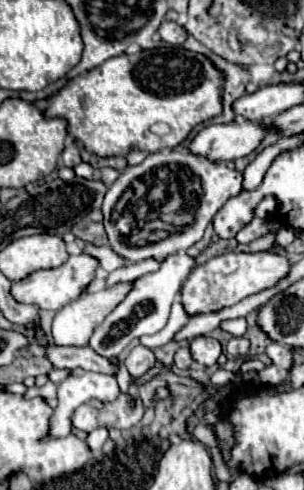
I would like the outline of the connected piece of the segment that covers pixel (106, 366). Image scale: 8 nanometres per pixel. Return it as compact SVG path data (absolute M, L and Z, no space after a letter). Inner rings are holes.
M47 347L49 361L53 363L53 369L87 369L87 371L99 371L107 375L117 375L119 367L91 351L91 347Z

